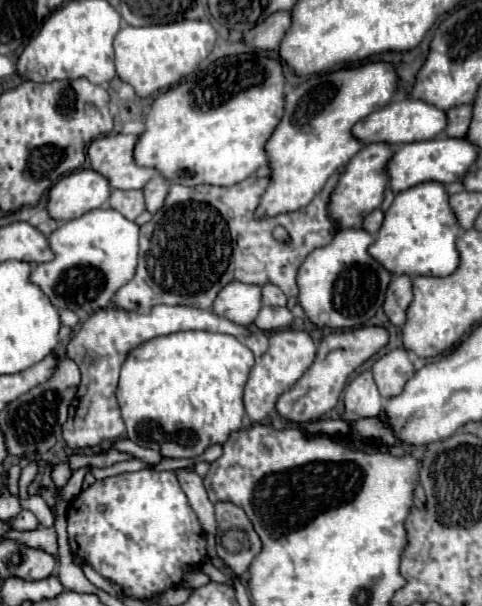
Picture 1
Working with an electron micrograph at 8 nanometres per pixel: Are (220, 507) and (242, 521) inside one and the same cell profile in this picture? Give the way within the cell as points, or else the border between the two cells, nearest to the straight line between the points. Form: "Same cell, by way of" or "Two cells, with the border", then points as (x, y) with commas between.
Same cell, by way of (230, 518)

